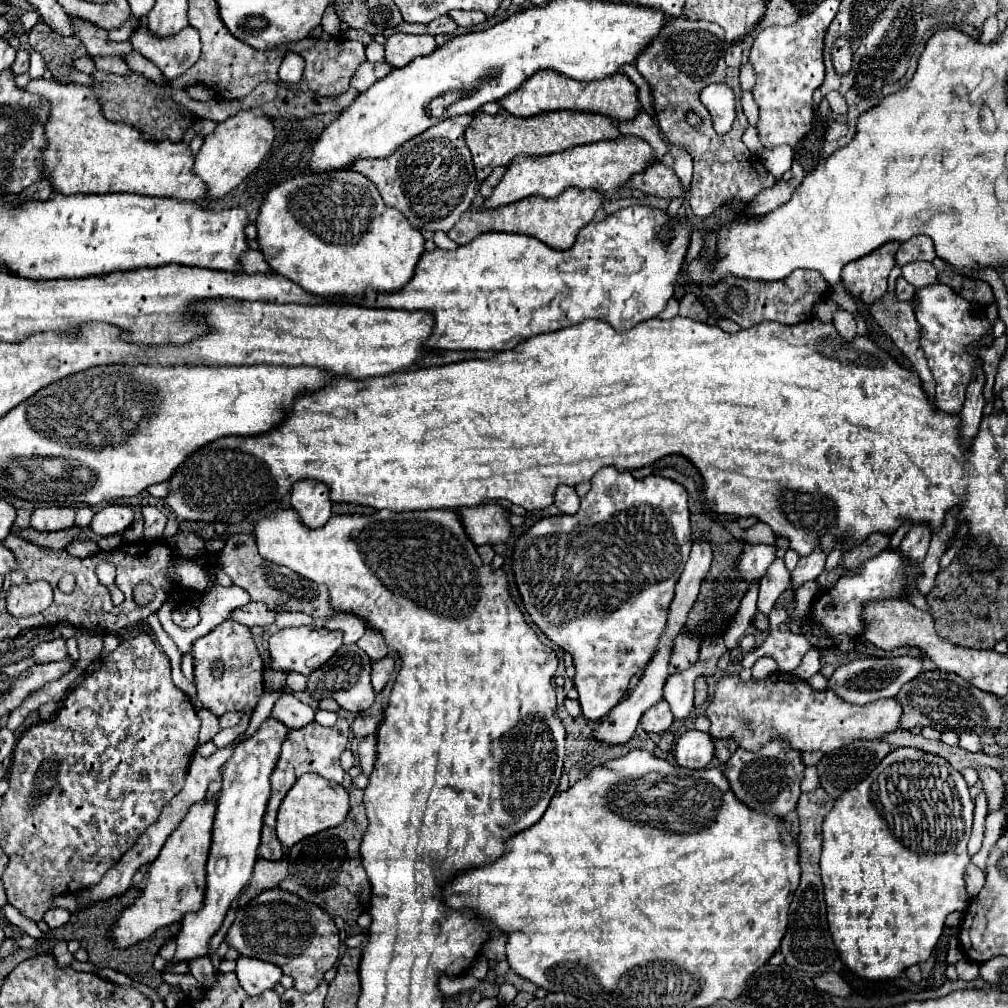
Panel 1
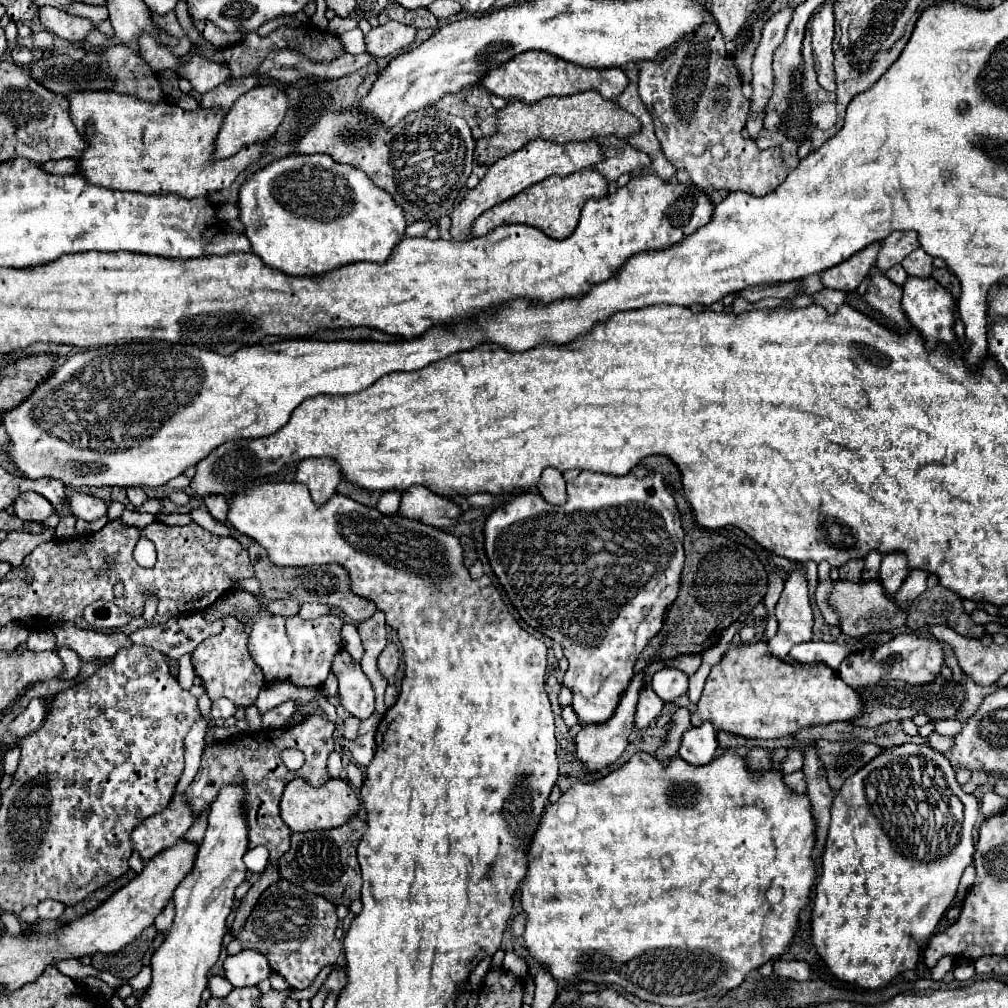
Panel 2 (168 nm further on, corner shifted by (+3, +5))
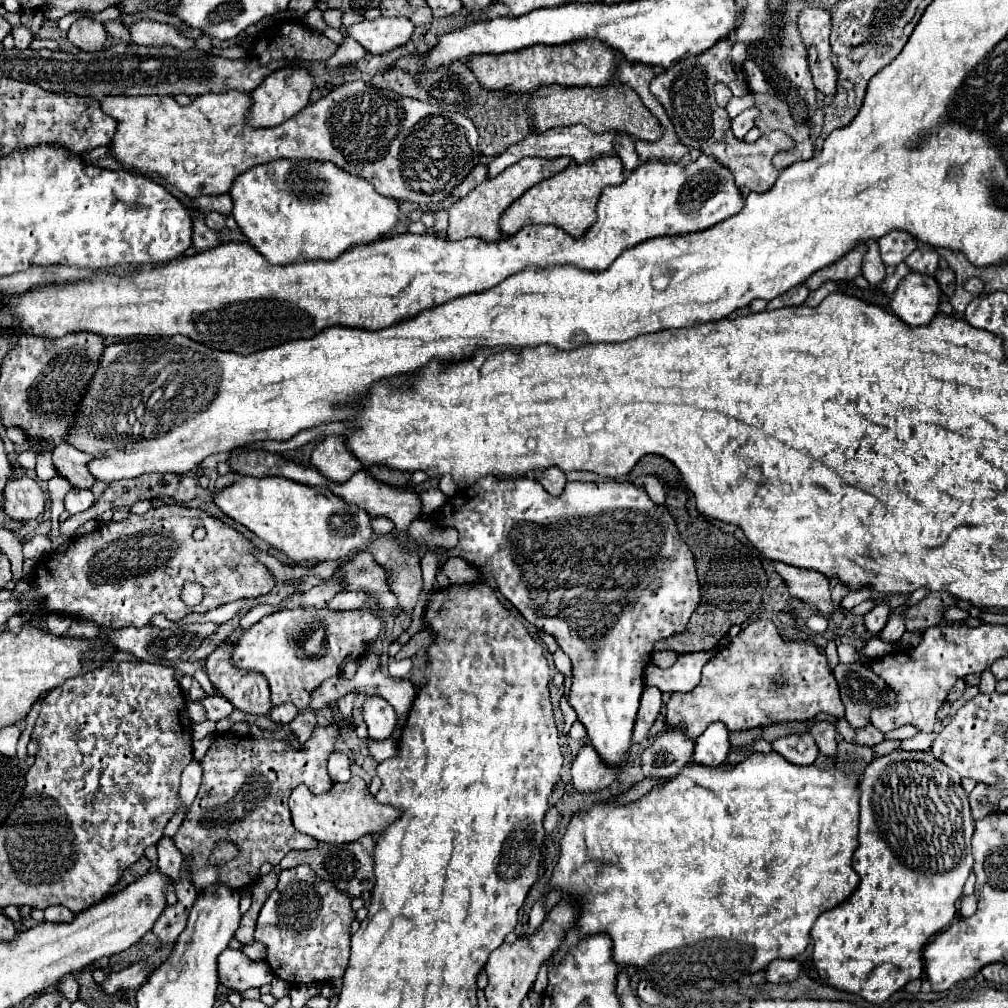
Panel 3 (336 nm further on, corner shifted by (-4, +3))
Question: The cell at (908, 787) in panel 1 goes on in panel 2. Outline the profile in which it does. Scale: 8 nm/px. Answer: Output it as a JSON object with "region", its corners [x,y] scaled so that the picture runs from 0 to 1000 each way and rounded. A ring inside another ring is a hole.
{"region":[[[900,737],[900,739],[876,743],[866,755],[862,755],[856,763],[852,763],[848,769],[844,769],[836,777],[836,781],[828,789],[828,795],[824,801],[824,818],[822,818],[822,828],[820,828],[820,836],[818,836],[818,844],[816,844],[816,852],[814,852],[816,862],[814,862],[814,870],[811,874],[807,902],[805,902],[805,928],[807,928],[809,943],[830,971],[846,975],[854,981],[874,981],[884,971],[888,971],[892,965],[896,965],[900,961],[908,961],[916,938],[928,926],[928,920],[930,920],[934,908],[939,904],[939,900],[943,898],[943,894],[949,886],[949,878],[951,878],[951,872],[953,872],[957,860],[961,860],[965,856],[965,844],[967,844],[965,820],[967,820],[969,813],[971,813],[971,795],[965,789],[959,789],[951,781],[951,777],[947,773],[947,765],[945,765],[943,757],[939,757],[939,751],[936,747],[924,743],[922,739]],[[943,791],[949,791],[955,799],[951,809],[945,807]]]}

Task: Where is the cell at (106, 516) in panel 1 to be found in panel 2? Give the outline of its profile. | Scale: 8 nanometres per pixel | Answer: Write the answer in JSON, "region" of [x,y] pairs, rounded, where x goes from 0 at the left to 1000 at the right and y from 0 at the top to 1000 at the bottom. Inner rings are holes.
{"region":[[[74,485],[66,489],[66,501],[74,513],[84,517],[94,517],[106,509],[106,501],[100,495],[82,487],[74,487]]]}

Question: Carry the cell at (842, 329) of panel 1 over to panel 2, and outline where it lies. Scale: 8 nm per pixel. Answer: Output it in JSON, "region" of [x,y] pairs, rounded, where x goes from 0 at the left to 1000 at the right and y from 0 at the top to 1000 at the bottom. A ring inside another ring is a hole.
{"region":[[[814,287],[811,291],[805,293],[809,303],[818,305],[822,311],[828,311],[832,307],[832,303],[836,303],[838,299],[838,291],[836,289],[828,289],[828,287]]]}

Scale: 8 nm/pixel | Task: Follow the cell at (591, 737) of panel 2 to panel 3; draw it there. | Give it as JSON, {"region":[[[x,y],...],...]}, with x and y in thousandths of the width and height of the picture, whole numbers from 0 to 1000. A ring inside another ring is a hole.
{"region":[[[581,737],[567,757],[567,779],[573,785],[593,785],[603,781],[613,767],[613,761],[605,761],[591,743]]]}

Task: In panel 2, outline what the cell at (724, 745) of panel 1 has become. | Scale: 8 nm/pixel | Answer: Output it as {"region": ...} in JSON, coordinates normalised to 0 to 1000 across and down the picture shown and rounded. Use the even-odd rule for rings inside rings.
{"region":[[[717,725],[711,727],[711,735],[713,735],[715,741],[721,741],[721,743],[739,741],[743,737],[743,733],[739,733],[739,731],[733,731],[733,729],[727,729],[727,727],[717,727]]]}

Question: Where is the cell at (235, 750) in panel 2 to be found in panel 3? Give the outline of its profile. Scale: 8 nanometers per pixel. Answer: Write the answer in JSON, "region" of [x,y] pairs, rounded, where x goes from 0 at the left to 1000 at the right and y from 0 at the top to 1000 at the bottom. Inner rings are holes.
{"region":[[[313,721],[302,743],[292,743],[282,733],[254,733],[250,729],[236,731],[234,727],[220,727],[200,751],[200,779],[198,785],[173,828],[175,838],[183,850],[188,850],[190,874],[194,882],[210,876],[224,876],[232,882],[242,882],[256,872],[260,856],[276,858],[288,844],[310,842],[313,832],[298,828],[288,813],[286,791],[288,785],[302,777],[310,787],[323,787],[329,773],[323,765],[325,749],[331,745],[337,721]],[[216,832],[228,832],[238,840],[238,850],[220,860],[206,860],[206,848]]]}

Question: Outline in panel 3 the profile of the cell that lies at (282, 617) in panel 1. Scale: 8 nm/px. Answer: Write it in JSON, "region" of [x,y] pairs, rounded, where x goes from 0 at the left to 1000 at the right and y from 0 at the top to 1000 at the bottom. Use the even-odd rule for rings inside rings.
{"region":[[[343,586],[343,588],[335,588],[327,594],[325,604],[327,606],[343,606],[343,604],[357,604],[363,598],[363,590],[359,590],[357,586]]]}

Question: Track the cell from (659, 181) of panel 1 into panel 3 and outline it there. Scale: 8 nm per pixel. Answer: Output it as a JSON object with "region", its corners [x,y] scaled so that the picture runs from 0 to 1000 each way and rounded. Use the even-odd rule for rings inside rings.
{"region":[[[569,124],[569,126],[556,126],[556,128],[546,128],[538,134],[524,134],[522,138],[518,138],[516,142],[510,142],[508,146],[504,146],[498,154],[490,156],[488,162],[484,162],[484,176],[492,176],[494,172],[498,172],[502,166],[514,162],[520,156],[558,156],[563,154],[567,156],[571,162],[585,162],[591,160],[597,154],[613,154],[609,140],[611,140],[613,130],[601,130],[601,132],[587,132],[577,124]]]}

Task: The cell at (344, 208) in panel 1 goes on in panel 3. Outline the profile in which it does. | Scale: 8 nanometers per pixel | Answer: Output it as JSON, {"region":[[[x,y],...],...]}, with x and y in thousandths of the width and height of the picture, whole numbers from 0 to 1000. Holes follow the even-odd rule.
{"region":[[[276,158],[264,164],[250,166],[232,180],[228,195],[232,199],[230,213],[236,225],[246,235],[248,243],[254,245],[254,249],[260,251],[260,255],[264,255],[270,263],[290,263],[298,259],[317,259],[317,257],[331,259],[347,245],[367,243],[383,235],[393,225],[397,215],[397,205],[393,197],[375,193],[371,186],[367,186],[367,182],[339,170],[331,162],[310,160],[310,158],[302,160]]]}

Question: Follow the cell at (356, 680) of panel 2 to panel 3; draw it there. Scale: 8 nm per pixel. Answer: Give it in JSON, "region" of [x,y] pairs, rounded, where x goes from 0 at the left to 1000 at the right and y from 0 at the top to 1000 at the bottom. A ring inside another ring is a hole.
{"region":[[[367,689],[359,701],[361,717],[365,719],[367,733],[383,733],[393,723],[393,707],[387,697],[375,689]]]}

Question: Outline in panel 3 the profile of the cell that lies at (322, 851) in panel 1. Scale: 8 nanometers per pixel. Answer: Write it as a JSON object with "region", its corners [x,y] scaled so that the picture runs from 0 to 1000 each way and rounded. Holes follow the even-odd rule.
{"region":[[[361,828],[355,834],[339,836],[339,838],[315,834],[315,838],[312,842],[306,842],[306,844],[288,844],[278,854],[278,862],[290,862],[290,860],[296,860],[296,858],[308,858],[317,872],[331,876],[331,880],[335,884],[341,884],[347,892],[353,892],[361,884],[367,884],[371,880],[369,844],[371,844],[371,830],[369,828]]]}

